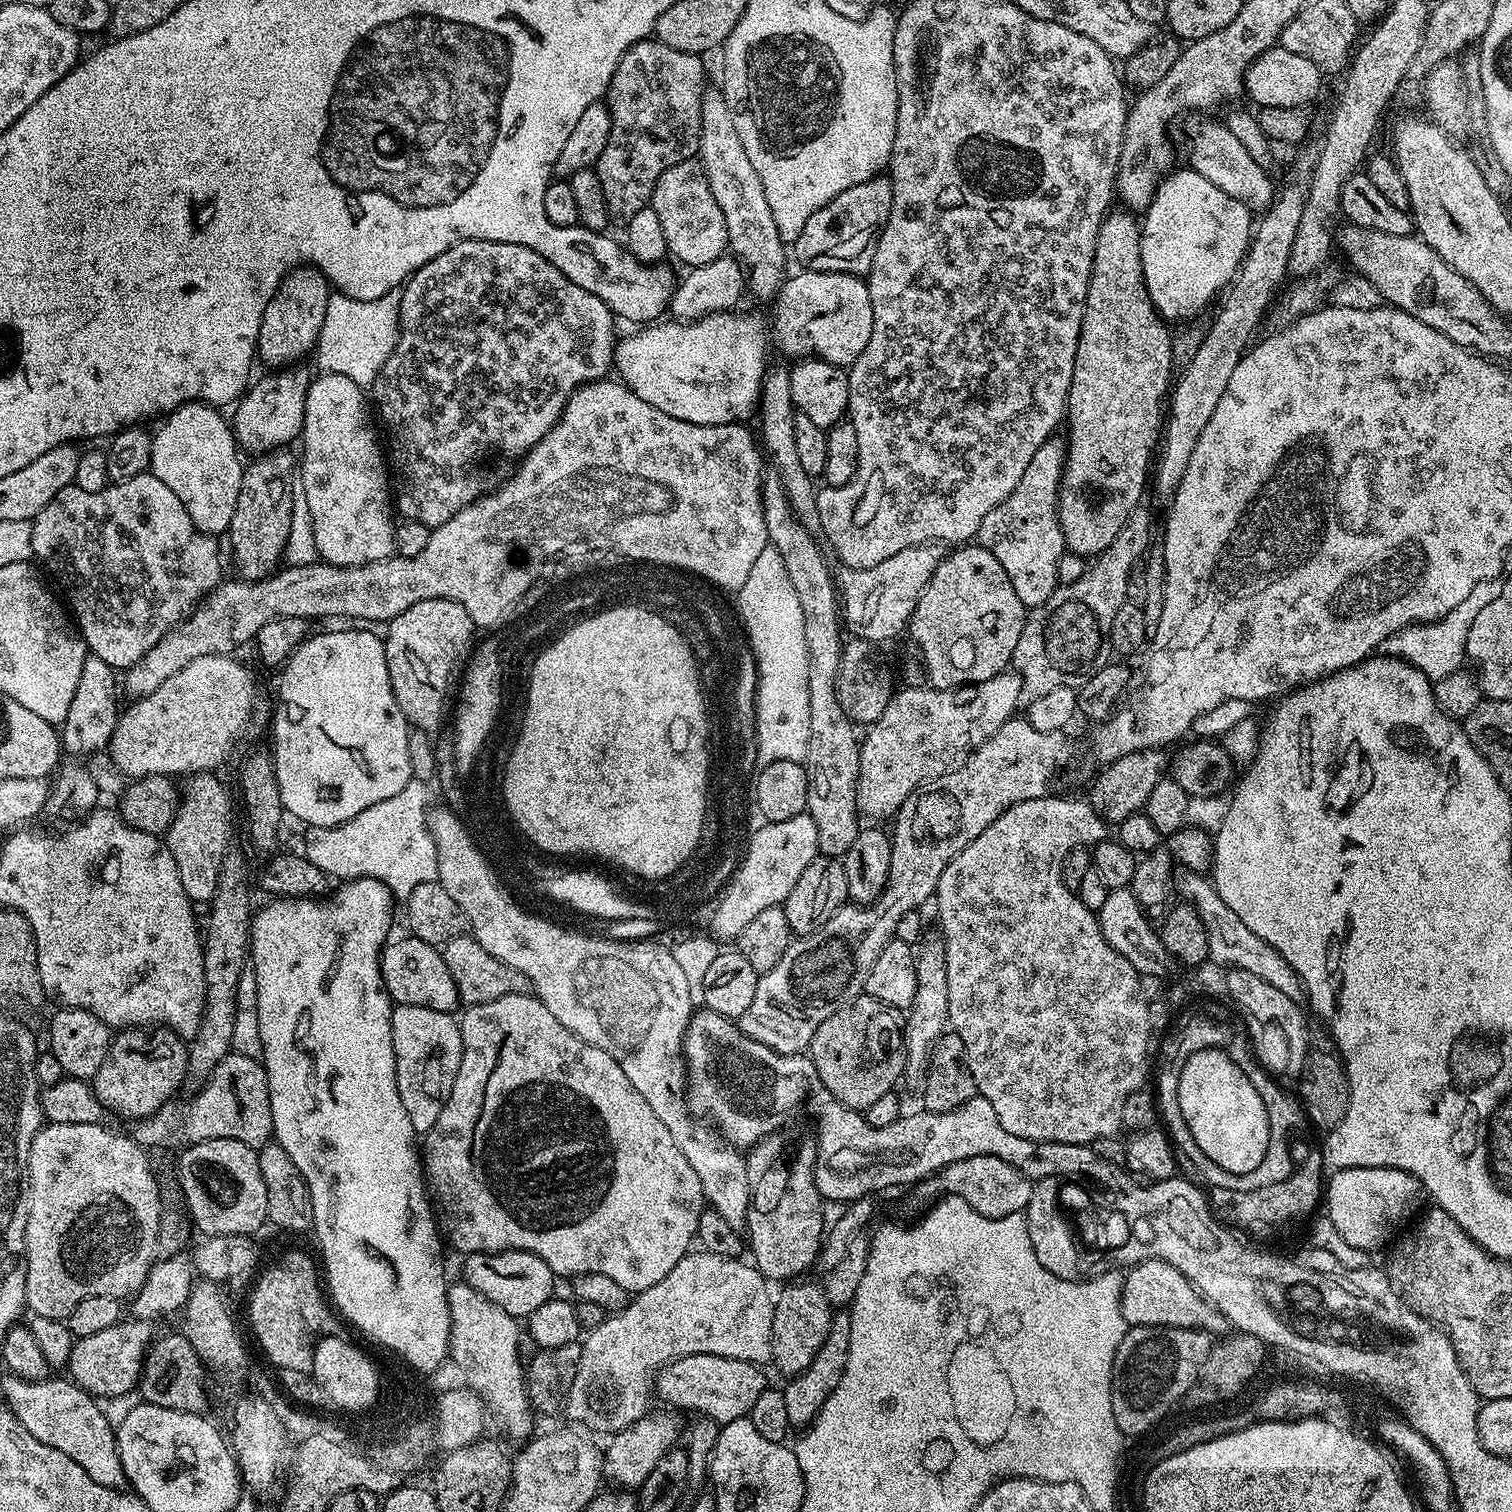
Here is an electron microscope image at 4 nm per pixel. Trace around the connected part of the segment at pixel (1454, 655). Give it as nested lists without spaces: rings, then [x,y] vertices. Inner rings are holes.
[[[1488,584],[1474,586],[1474,590],[1470,590],[1470,594],[1466,594],[1466,598],[1462,598],[1462,602],[1458,602],[1458,606],[1450,610],[1450,614],[1446,614],[1441,620],[1432,621],[1431,624],[1412,624],[1403,628],[1384,641],[1383,651],[1387,655],[1400,657],[1407,664],[1413,664],[1433,682],[1446,678],[1446,674],[1461,671],[1463,664],[1460,663],[1465,663],[1466,660],[1464,647],[1468,641],[1470,626],[1474,626],[1474,618],[1478,618],[1482,606],[1492,601],[1496,594],[1497,589]]]

